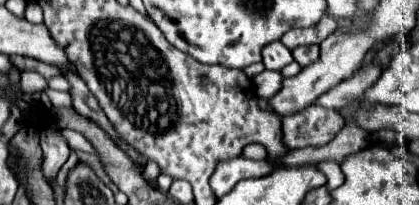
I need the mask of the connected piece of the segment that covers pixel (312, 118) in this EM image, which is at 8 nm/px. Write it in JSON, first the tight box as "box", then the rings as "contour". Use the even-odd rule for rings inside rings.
{"box":[281,105,343,151],"contour":[[[309,105],[295,115],[283,117],[281,123],[283,145],[289,151],[309,145],[325,145],[343,127],[343,121],[337,111],[321,109],[317,105]]]}

